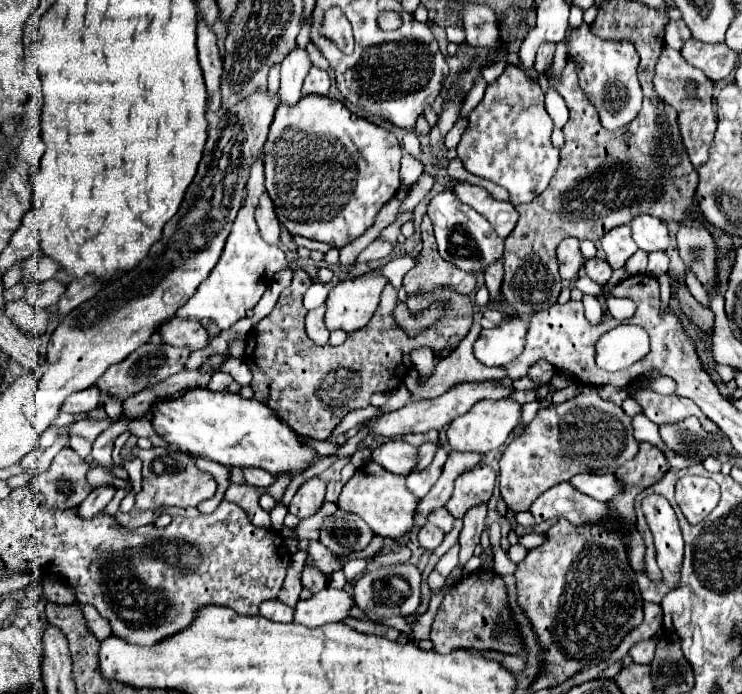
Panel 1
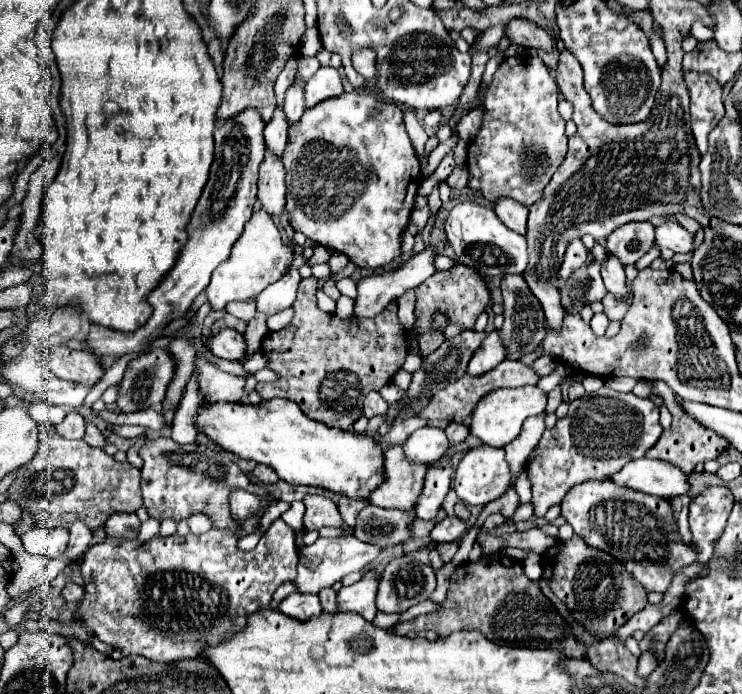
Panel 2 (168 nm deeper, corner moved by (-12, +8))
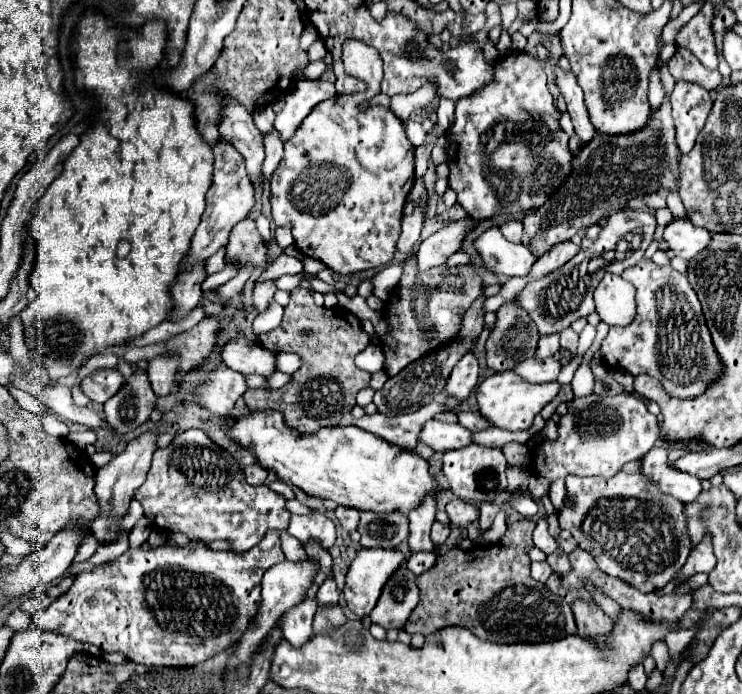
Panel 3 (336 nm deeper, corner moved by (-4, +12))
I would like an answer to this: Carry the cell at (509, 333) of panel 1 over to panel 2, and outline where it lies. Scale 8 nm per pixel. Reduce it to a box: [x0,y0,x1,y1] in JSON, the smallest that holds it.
[468,330,506,376]

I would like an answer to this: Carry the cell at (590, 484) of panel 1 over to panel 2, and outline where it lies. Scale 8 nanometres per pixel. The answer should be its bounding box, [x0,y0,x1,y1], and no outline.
[612,460,688,498]

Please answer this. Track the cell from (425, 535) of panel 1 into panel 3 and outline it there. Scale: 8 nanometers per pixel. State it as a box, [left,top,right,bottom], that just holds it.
[432,522,450,546]

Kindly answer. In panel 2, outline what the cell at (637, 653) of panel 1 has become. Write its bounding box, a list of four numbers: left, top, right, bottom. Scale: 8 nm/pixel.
[638,652,658,678]

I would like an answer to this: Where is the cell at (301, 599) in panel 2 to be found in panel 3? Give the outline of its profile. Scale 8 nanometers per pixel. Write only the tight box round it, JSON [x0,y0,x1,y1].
[280,600,316,648]

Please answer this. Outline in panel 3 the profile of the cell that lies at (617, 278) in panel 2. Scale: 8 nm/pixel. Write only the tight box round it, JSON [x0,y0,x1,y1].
[594,276,636,326]

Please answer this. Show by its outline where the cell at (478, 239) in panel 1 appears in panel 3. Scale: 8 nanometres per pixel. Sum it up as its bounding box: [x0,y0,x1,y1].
[476,228,536,276]

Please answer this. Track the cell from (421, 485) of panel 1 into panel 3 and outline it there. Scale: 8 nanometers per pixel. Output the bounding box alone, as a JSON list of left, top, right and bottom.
[408,496,438,552]

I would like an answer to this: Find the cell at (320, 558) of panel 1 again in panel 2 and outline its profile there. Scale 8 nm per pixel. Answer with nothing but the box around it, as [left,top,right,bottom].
[296,536,382,594]

